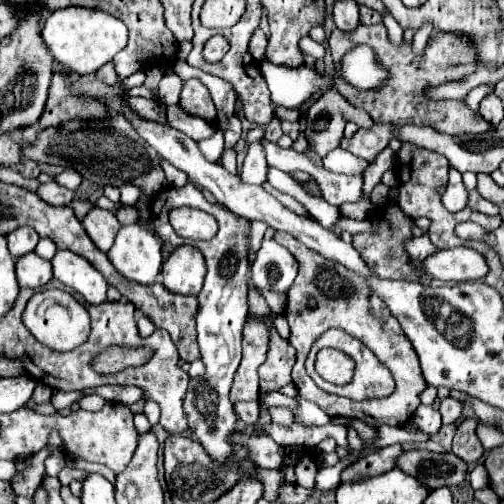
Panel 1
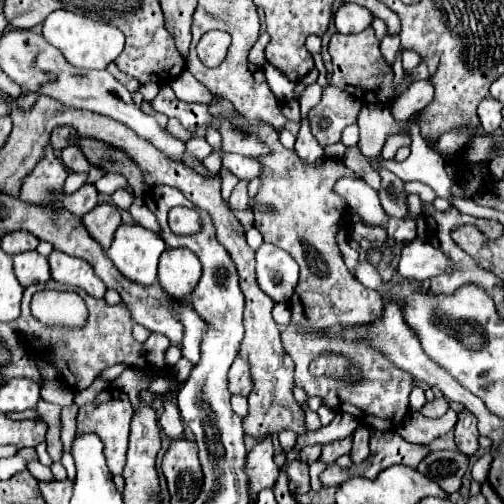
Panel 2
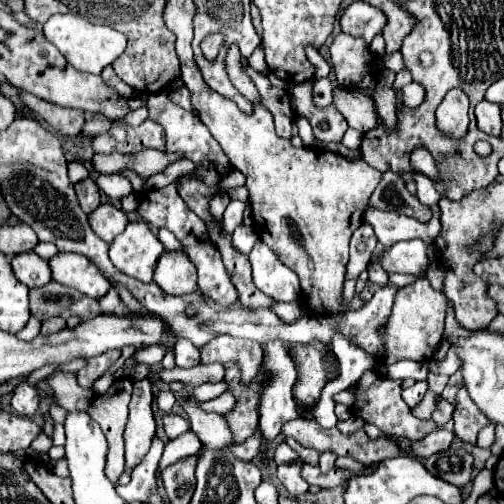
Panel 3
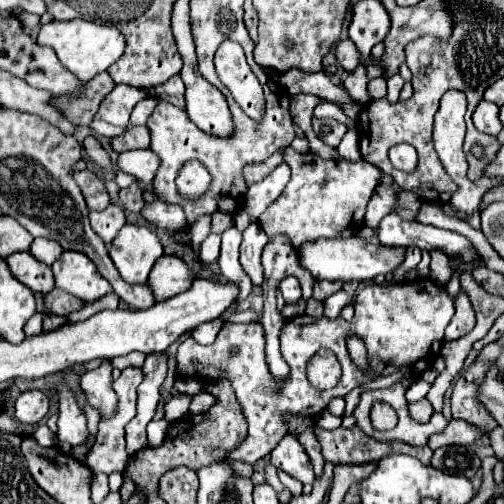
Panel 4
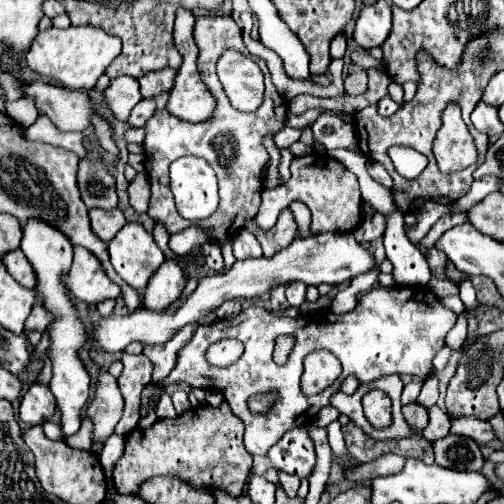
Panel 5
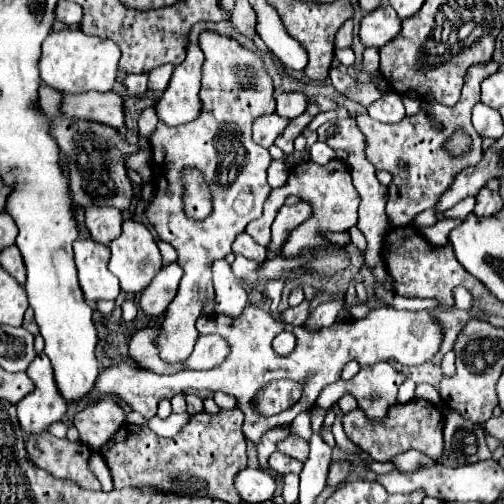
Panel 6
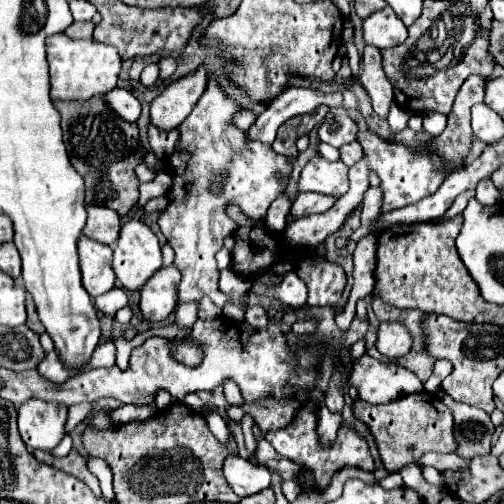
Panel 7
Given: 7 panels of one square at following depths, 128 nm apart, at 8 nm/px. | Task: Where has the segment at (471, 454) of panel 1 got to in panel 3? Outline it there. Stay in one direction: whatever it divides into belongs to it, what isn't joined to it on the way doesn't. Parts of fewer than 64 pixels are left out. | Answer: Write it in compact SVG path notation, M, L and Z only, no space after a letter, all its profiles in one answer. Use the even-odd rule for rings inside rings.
M460 386L456 392L456 410L452 418L454 418L454 432L462 442L476 442L478 432L490 422L470 400L466 386Z

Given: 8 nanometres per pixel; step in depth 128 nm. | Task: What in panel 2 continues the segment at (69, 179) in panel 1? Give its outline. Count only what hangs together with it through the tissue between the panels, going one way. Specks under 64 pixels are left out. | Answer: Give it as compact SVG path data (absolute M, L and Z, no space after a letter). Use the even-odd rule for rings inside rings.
M76 138L70 140L68 146L62 150L62 162L72 172L88 172L90 170L90 162L86 160L84 152L80 150L80 144Z

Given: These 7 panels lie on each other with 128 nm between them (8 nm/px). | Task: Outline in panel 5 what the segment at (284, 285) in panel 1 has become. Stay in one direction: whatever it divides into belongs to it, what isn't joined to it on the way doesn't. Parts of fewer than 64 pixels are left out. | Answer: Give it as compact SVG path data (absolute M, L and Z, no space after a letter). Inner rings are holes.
M242 228L240 232L234 234L232 250L234 250L234 256L237 260L258 258L263 255L261 245L256 240L256 236L246 228ZM292 282L286 288L286 298L290 306L300 306L304 302L304 294L306 294L306 286L300 282Z

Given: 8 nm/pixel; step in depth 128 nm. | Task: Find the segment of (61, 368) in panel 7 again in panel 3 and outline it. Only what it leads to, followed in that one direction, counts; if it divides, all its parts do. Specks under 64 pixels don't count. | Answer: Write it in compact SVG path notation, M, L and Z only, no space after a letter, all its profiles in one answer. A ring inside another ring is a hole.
M18 384L12 394L12 406L20 416L32 418L34 414L40 412L40 394L34 386L28 384Z

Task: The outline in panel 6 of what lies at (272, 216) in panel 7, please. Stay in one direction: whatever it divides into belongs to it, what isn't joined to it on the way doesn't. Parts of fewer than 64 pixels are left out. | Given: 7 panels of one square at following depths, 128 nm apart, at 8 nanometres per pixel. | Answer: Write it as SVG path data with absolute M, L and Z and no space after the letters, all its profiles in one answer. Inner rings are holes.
M334 158L330 160L326 166L318 166L314 162L304 162L304 164L298 164L298 166L292 166L290 168L290 178L288 182L282 186L282 188L276 188L270 192L266 204L264 204L264 214L262 218L254 220L252 224L248 224L246 232L260 244L260 246L268 246L272 236L270 236L270 226L278 214L278 210L284 206L284 200L290 196L290 194L300 194L302 200L308 200L314 208L314 216L310 220L306 220L304 224L300 224L288 244L284 244L284 258L296 258L298 254L302 254L304 250L308 248L316 248L320 246L322 242L322 234L328 234L328 232L346 232L350 230L352 226L356 226L356 220L358 220L358 206L360 206L360 196L352 184L352 178L350 178L350 172L348 172L348 166Z

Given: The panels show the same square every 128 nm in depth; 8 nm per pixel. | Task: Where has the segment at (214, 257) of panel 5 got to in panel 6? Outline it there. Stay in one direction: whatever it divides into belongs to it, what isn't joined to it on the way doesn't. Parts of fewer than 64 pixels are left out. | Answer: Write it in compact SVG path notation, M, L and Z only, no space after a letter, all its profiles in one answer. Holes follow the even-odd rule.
M216 260L212 264L212 272L214 272L214 290L216 290L214 312L238 318L248 304L248 292L244 282L234 276L230 264L226 264L224 260Z

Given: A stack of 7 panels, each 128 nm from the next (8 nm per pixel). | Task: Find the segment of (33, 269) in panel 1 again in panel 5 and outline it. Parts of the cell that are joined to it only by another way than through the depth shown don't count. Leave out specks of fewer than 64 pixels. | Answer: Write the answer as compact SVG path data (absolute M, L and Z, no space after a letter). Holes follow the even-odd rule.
M14 250L14 252L4 254L2 256L2 262L4 262L6 270L16 278L16 282L20 282L24 288L34 288L36 278L34 278L32 266L28 264L26 256L20 250Z

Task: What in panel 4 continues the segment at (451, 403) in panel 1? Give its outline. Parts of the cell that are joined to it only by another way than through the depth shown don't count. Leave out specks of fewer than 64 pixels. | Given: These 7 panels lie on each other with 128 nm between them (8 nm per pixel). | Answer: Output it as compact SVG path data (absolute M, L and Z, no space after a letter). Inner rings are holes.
M422 398L420 402L414 402L414 404L410 404L410 416L416 420L416 422L428 422L430 420L430 416L432 416L432 408L430 408L430 404L426 402L426 398Z

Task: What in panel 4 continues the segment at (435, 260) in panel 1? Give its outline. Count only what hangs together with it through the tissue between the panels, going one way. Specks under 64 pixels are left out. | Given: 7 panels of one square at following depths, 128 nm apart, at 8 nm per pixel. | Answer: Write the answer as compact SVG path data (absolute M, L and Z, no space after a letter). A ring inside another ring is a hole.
M360 236L350 238L318 238L314 242L304 242L296 254L298 264L312 274L314 280L330 280L330 282L352 282L352 280L372 280L378 274L394 272L404 260L406 248L386 248L366 242Z

